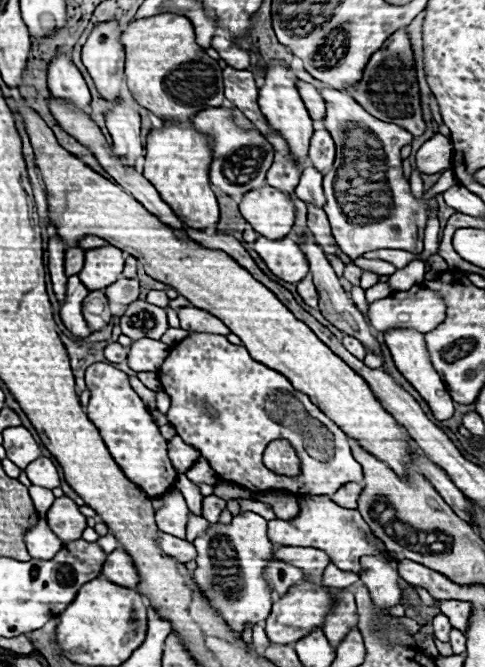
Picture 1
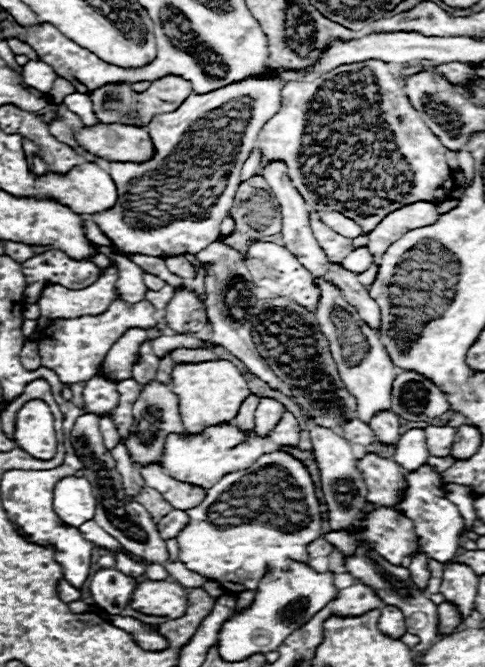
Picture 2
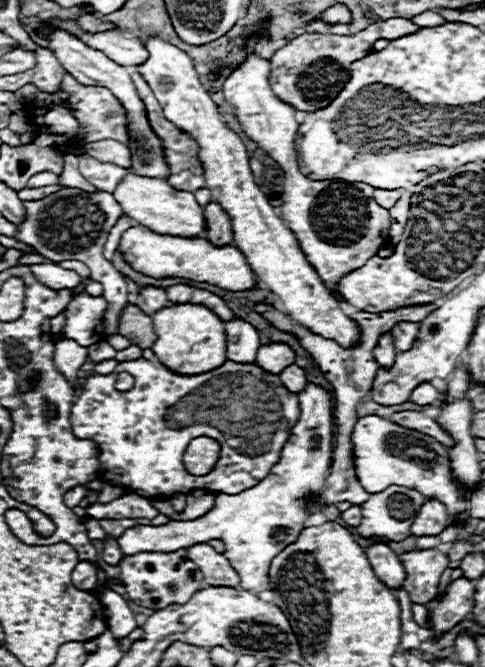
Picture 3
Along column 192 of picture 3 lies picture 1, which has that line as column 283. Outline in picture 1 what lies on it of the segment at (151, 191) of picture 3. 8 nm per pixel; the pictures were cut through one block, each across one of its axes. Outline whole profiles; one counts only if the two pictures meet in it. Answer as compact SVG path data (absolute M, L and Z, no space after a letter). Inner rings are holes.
M272 186L246 192L238 208L254 232L270 240L284 238L294 224L292 202Z

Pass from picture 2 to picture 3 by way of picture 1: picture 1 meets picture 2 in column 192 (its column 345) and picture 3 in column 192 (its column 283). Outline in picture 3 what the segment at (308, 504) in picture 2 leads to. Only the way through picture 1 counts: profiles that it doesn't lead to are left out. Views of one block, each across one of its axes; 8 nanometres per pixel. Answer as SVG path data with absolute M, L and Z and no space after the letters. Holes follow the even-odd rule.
M308 382L306 388L302 392L298 392L300 400L302 400L302 416L298 418L298 424L294 424L294 428L290 430L290 438L286 442L286 448L282 448L282 456L278 460L278 464L270 470L270 474L260 480L254 488L248 488L244 492L240 492L238 496L228 496L228 494L216 494L216 502L214 508L210 512L206 512L204 516L196 518L196 520L186 520L186 522L176 522L170 520L168 524L162 526L134 526L128 528L120 538L120 550L126 556L138 554L138 552L174 552L180 548L190 548L194 544L202 544L214 538L222 538L226 544L226 558L230 560L232 568L238 572L240 580L240 588L242 590L252 590L252 592L262 592L270 588L270 578L268 578L268 568L270 568L270 560L282 552L282 548L286 548L286 544L292 544L298 538L298 532L304 528L304 522L308 518L308 512L304 508L304 502L300 500L308 490L322 490L322 484L330 472L332 466L332 440L334 440L334 404L332 404L332 394L330 390L322 388L320 384Z

